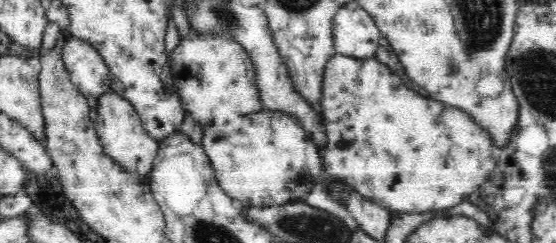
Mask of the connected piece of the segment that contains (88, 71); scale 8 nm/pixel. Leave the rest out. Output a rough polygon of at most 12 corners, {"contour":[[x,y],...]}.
{"contour":[[72,38],[62,58],[82,96],[111,90],[110,71],[91,44]]}

